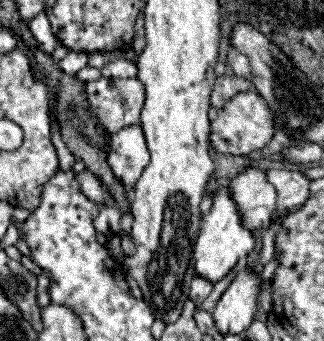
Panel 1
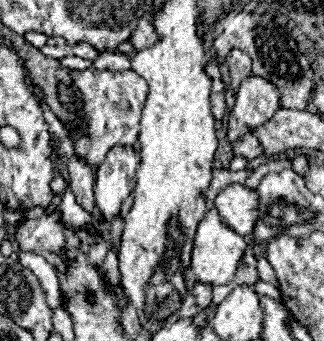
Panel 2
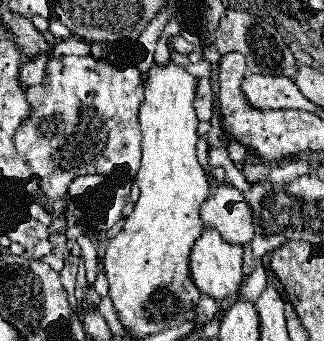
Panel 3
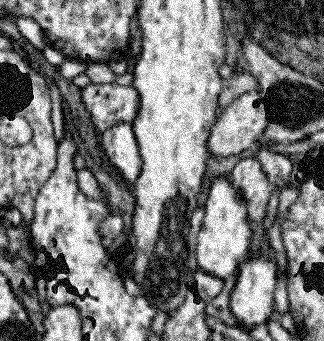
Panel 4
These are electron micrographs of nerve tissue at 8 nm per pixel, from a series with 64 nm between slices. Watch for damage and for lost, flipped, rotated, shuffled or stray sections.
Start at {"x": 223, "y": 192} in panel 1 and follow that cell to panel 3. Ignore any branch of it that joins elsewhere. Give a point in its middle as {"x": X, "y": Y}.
{"x": 218, "y": 270}

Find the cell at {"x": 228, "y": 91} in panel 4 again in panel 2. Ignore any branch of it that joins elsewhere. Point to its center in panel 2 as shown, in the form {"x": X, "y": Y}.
{"x": 218, "y": 108}

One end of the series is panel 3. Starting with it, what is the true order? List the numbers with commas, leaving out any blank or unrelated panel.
3, 2, 1, 4

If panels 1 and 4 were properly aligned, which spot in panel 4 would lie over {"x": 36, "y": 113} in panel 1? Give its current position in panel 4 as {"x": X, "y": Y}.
{"x": 40, "y": 109}

